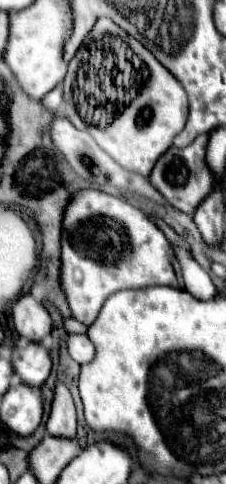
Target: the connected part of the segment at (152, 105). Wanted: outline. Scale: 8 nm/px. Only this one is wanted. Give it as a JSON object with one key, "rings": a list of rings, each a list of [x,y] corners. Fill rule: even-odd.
{"rings":[[[132,40],[130,52],[142,52],[142,64],[146,64],[146,72],[150,72],[150,76],[146,76],[146,84],[142,84],[142,88],[134,92],[130,104],[126,104],[126,108],[122,108],[122,112],[118,112],[118,116],[114,116],[110,124],[86,124],[86,120],[78,120],[78,104],[70,104],[70,100],[74,100],[74,96],[70,96],[70,92],[74,92],[74,72],[78,72],[78,60],[72,60],[68,66],[68,74],[64,78],[66,118],[76,128],[90,132],[98,146],[110,158],[122,164],[122,168],[148,176],[156,160],[172,146],[174,136],[182,132],[188,118],[188,98],[182,84],[140,42]]]}

